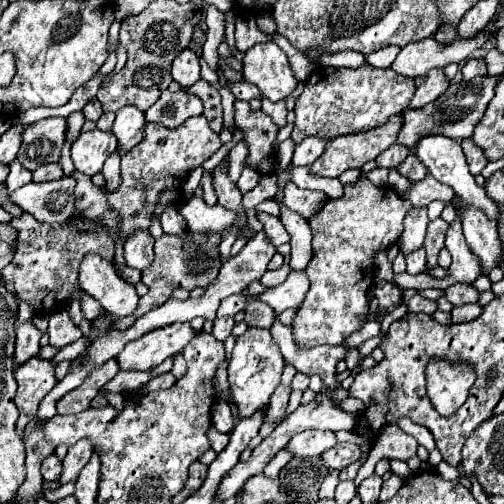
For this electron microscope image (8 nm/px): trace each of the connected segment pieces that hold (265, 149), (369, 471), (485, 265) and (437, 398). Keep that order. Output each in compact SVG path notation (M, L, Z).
M235 101L235 125L245 131L249 143L249 167L259 173L275 173L275 151L273 141L279 127L263 111L251 113L247 101Z
M387 425L381 429L375 447L371 449L371 453L365 463L360 467L354 480L356 487L374 473L374 469L378 461L387 457L387 459L399 459L399 461L407 461L409 457L415 455L419 443L415 441L415 437L407 435L403 429L399 429L397 425Z
M459 197L455 199L463 207L463 235L467 239L467 245L479 257L483 275L489 275L489 271L497 267L501 257L497 225L493 221L487 221L487 217L483 217L483 213L479 213L477 209L471 209L463 201L459 201Z
M431 361L427 373L427 395L441 415L455 413L467 399L475 373L465 363Z

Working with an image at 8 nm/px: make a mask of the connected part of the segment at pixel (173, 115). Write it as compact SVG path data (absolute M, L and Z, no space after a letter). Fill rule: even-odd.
M181 87L175 93L163 91L161 97L157 99L157 103L153 103L145 111L145 119L147 119L147 123L179 127L189 117L201 115L201 113L203 113L203 101L197 95L189 93L185 87Z

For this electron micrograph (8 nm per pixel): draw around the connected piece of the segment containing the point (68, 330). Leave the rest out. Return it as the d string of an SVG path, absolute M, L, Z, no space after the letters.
M63 309L51 313L47 333L49 333L49 343L51 343L53 347L59 347L59 349L83 337L83 333L81 333L81 329L77 327L77 323L75 323L75 321L69 317L69 313L63 311Z

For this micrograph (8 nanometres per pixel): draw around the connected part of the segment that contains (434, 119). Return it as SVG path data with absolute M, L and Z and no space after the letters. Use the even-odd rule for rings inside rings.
M473 77L469 81L451 83L447 93L437 97L431 105L425 105L425 109L405 109L403 113L403 129L399 133L397 143L403 143L407 147L415 147L415 141L419 137L431 135L431 133L443 133L445 137L451 137L455 141L463 141L473 135L477 123L483 119L487 105L495 97L495 87L501 81L501 77Z

